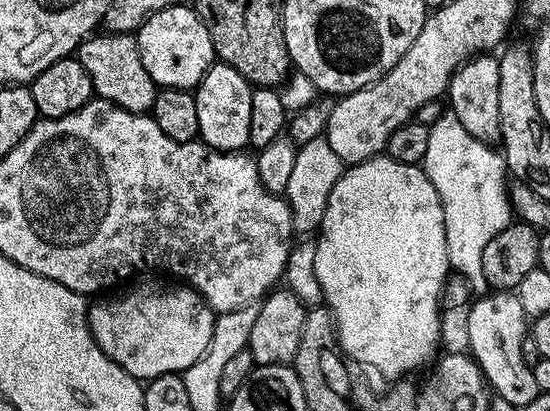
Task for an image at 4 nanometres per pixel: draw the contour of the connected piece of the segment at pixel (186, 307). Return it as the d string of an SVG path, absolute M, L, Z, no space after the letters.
M143 281L108 301L99 301L92 304L87 310L87 326L96 343L129 375L137 379L150 379L160 377L166 373L182 374L184 369L193 367L201 355L209 347L213 339L213 327L216 314L203 302L203 297L186 283L171 283L166 285L163 281Z

